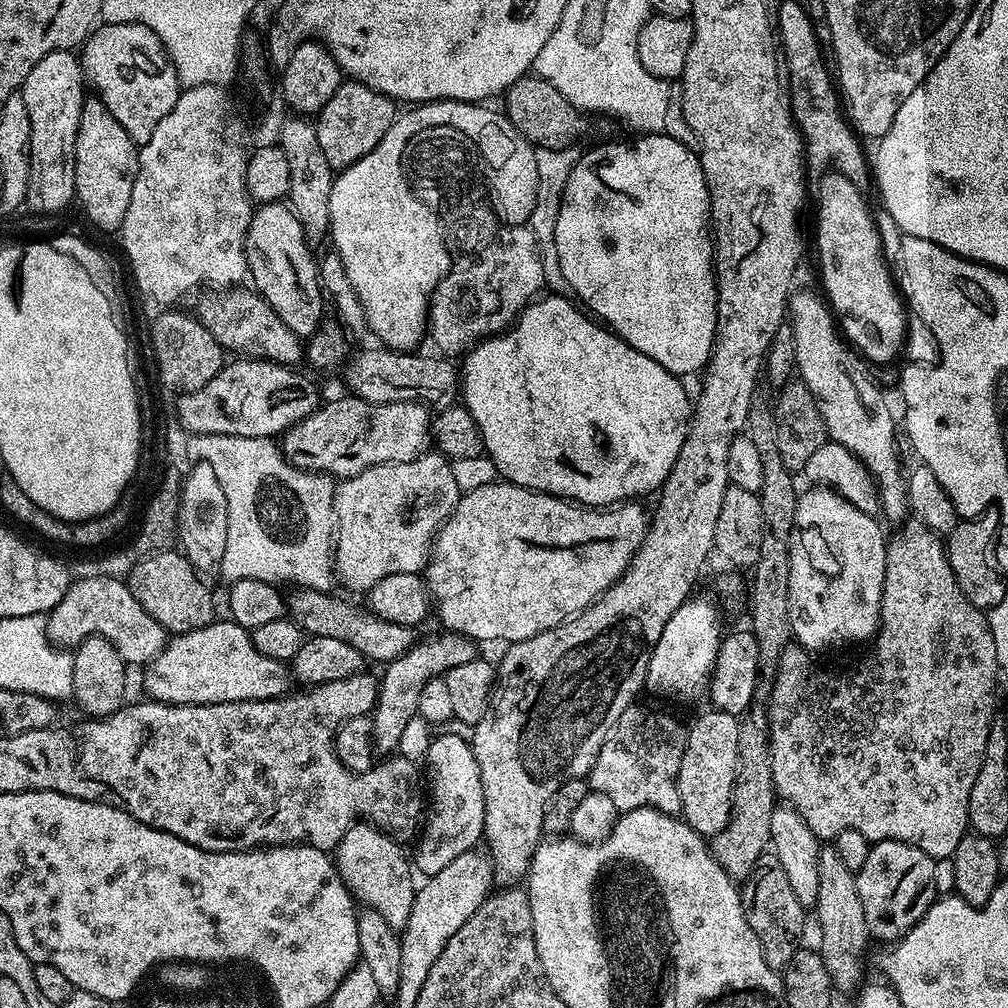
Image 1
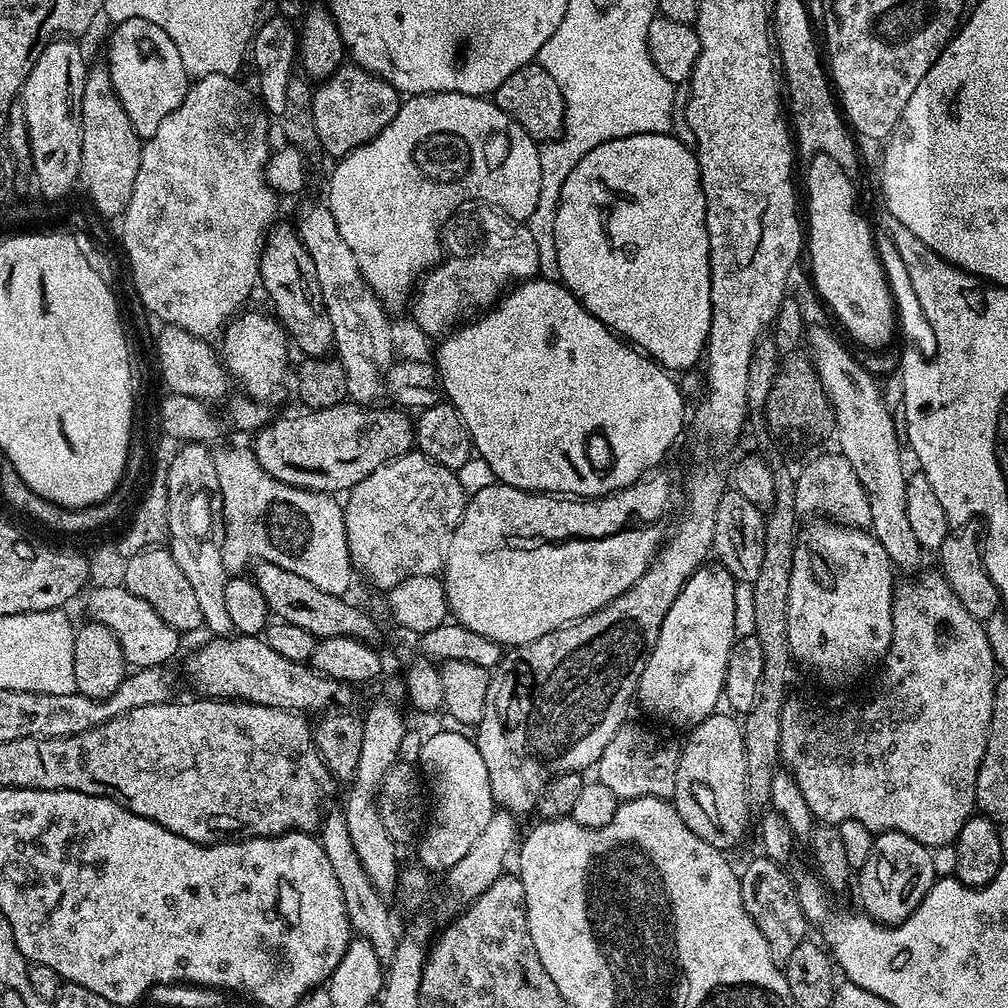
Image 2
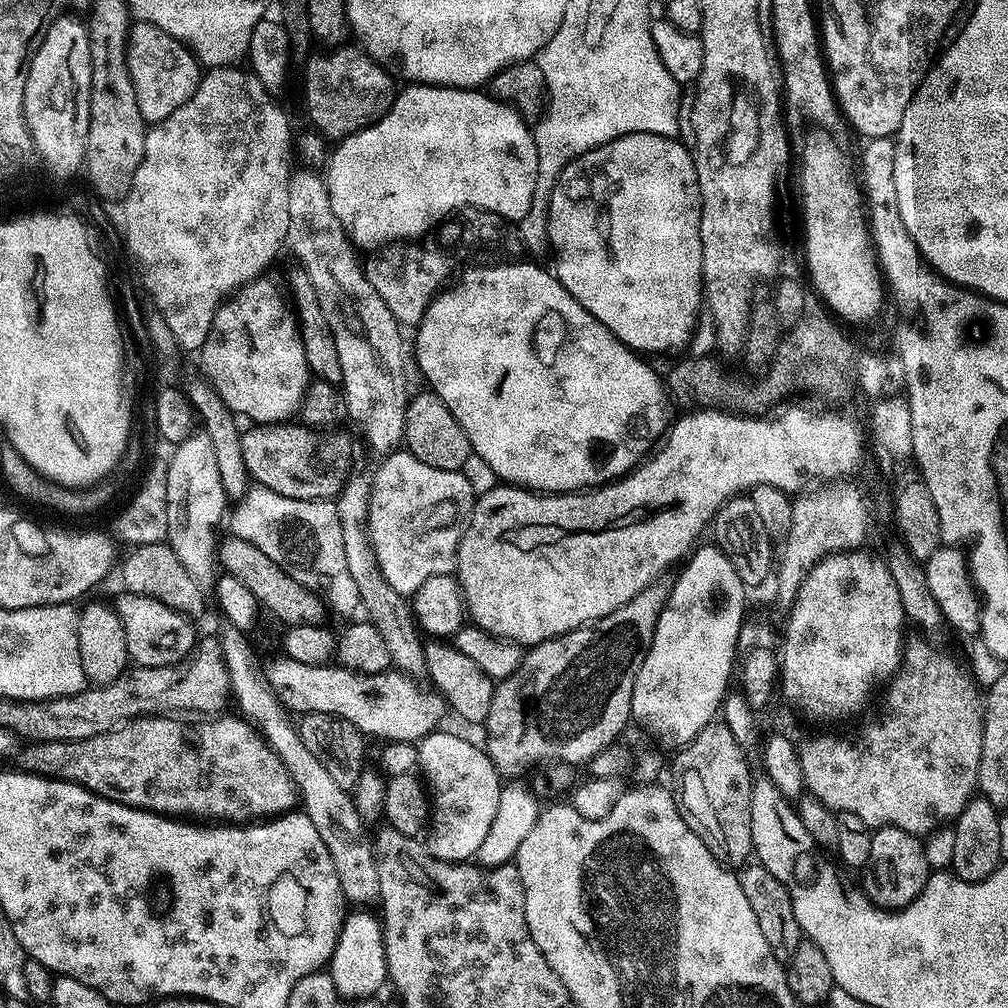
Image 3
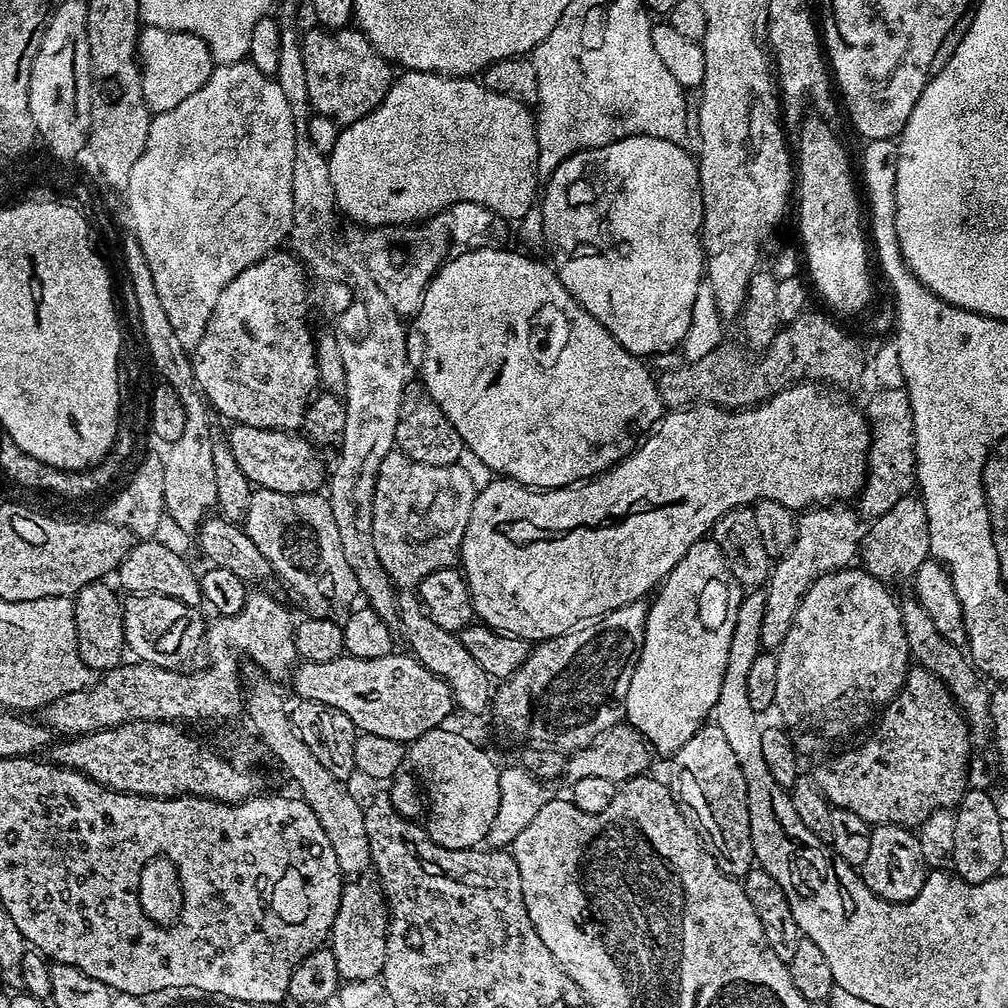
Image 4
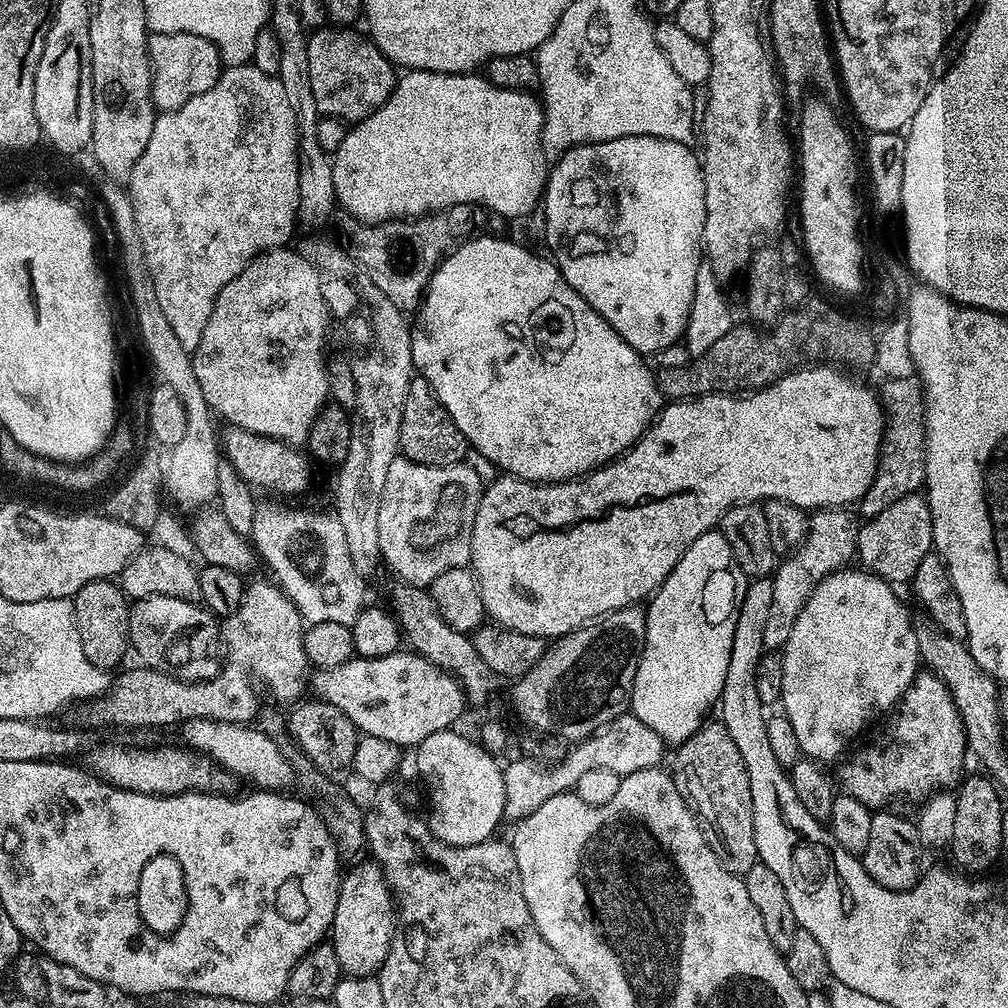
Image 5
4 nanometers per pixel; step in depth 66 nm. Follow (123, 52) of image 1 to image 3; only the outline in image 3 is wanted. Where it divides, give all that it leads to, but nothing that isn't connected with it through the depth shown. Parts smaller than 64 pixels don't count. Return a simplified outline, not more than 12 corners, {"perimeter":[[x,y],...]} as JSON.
{"perimeter":[[158,26],[128,29],[141,118],[160,124],[194,94],[201,65]]}

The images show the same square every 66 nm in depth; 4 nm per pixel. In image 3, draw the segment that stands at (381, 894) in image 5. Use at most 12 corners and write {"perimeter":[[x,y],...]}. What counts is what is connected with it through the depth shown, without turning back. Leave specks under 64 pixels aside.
{"perimeter":[[352,910],[330,961],[337,997],[366,1000],[388,980],[381,921]]}

